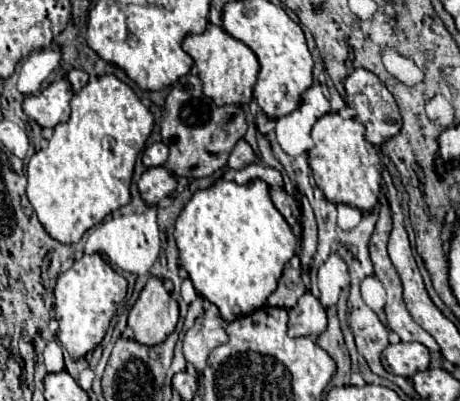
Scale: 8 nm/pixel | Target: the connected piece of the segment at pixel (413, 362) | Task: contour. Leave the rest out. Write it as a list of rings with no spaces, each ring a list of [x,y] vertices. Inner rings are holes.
[[[421,343],[387,345],[381,353],[381,361],[389,373],[413,377],[417,371],[425,371],[429,367],[429,351]]]

